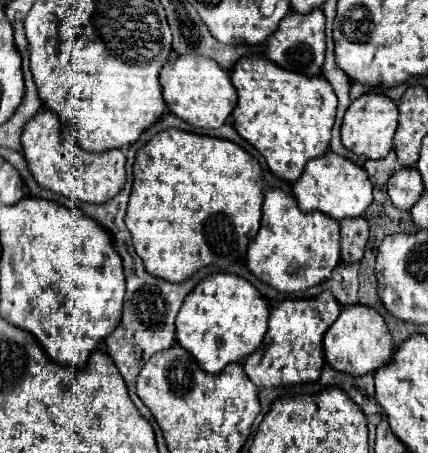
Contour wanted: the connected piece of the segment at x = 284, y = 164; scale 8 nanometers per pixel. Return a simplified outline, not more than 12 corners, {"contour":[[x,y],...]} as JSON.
{"contour":[[249,55],[233,127],[289,183],[329,151],[337,95]]}

